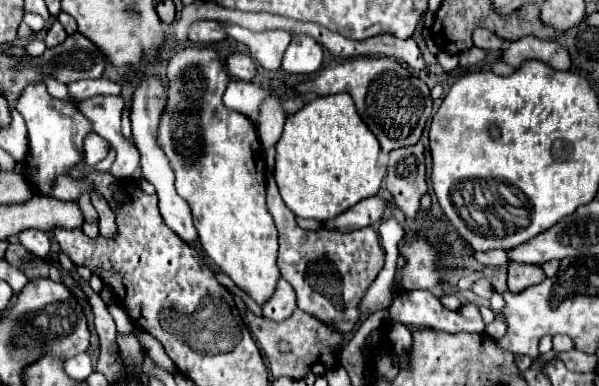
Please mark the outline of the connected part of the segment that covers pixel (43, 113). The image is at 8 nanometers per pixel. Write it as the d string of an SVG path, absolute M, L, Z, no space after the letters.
M28 83L16 101L16 109L22 113L28 125L28 179L38 191L48 193L58 175L68 175L68 171L84 159L82 143L86 133L92 131L90 121L70 103L50 97L42 83Z

